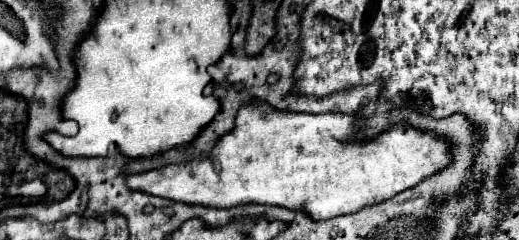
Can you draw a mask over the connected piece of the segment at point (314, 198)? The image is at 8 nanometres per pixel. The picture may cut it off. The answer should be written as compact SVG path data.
M264 101L244 103L238 109L234 129L216 141L210 157L132 173L126 177L126 185L142 193L210 207L268 203L302 209L318 221L390 199L448 163L444 139L410 127L396 125L368 143L356 143L354 133L356 115L282 113Z

